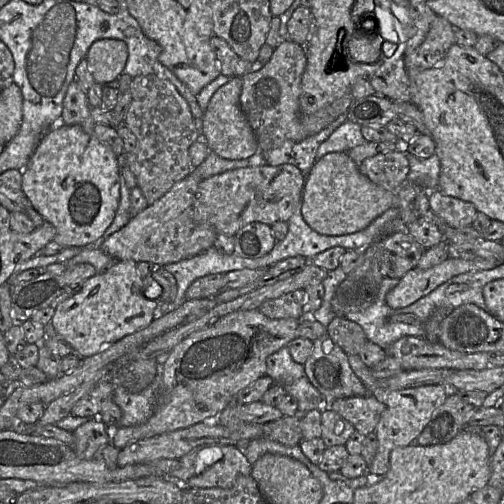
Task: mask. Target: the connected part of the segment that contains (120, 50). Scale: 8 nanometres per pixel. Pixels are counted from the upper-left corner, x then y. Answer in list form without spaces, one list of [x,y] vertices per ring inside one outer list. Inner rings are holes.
[[[102,38],[96,40],[86,55],[87,65],[95,83],[102,86],[124,73],[128,47],[122,40]]]

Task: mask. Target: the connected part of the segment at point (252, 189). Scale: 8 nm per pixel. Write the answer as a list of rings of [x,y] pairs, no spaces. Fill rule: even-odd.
[[[292,164],[272,166],[245,167],[228,170],[224,173],[203,179],[199,185],[194,201],[194,218],[200,223],[210,224],[217,234],[234,236],[242,227],[252,222],[272,225],[277,221],[288,222],[302,198],[305,173]]]

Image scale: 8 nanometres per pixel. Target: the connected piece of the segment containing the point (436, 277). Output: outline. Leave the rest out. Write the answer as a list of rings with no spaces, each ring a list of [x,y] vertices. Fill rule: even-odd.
[[[448,257],[442,263],[428,269],[415,267],[400,278],[398,284],[385,297],[387,305],[392,309],[409,306],[426,296],[453,276],[461,273],[488,270],[503,263],[495,260]]]

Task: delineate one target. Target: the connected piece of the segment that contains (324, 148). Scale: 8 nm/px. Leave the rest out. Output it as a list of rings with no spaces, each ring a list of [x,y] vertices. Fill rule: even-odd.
[[[346,120],[333,131],[328,139],[320,144],[316,153],[316,161],[328,153],[348,152],[366,142],[361,133],[361,126]]]

